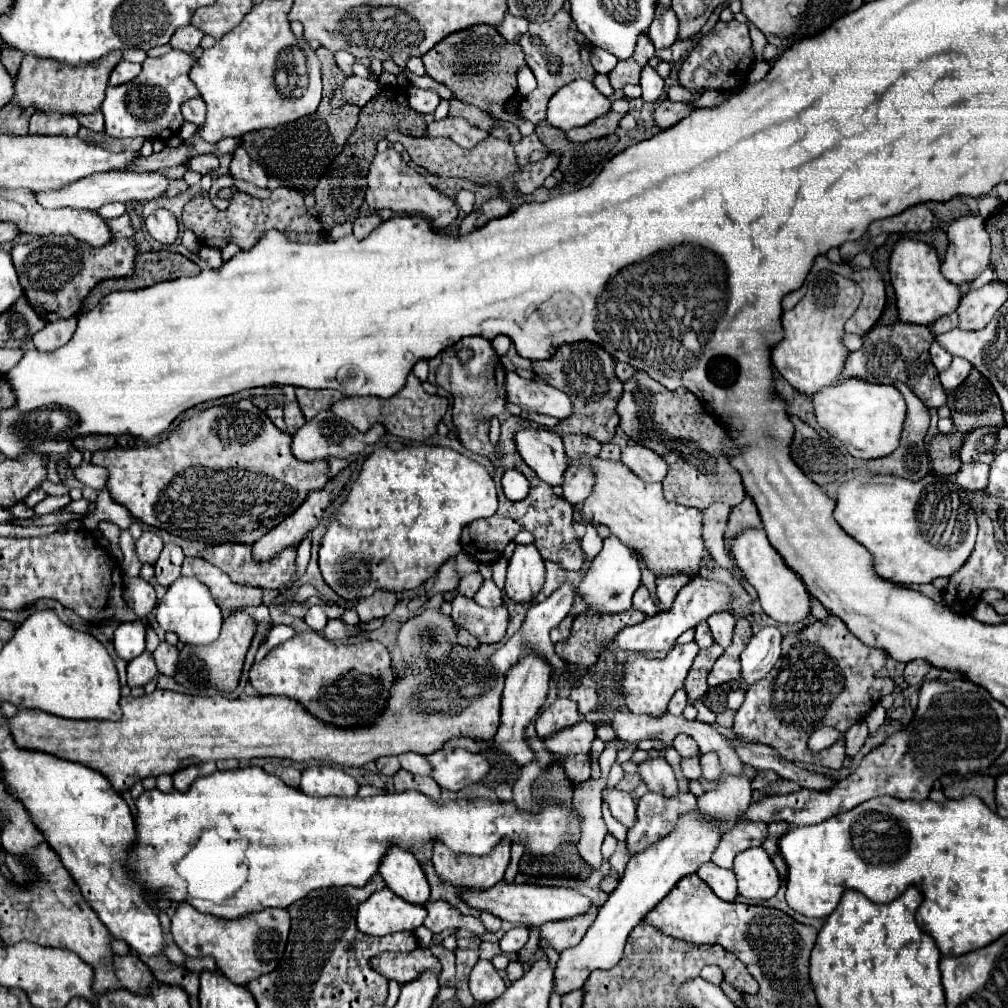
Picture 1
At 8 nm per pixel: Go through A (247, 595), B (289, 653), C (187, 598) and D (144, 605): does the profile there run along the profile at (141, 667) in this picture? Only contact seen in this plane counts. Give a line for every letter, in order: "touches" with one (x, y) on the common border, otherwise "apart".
A: apart
B: apart
C: apart
D: apart

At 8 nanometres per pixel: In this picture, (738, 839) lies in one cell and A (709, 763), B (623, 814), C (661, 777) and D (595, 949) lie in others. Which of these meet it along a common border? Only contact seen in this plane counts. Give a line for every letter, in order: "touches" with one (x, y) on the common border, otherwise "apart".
A: apart
B: apart
C: apart
D: touches (722, 837)

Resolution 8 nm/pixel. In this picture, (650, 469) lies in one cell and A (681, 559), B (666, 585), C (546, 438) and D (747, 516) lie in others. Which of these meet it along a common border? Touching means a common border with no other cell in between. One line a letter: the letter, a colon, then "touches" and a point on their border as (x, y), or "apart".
A: touches (637, 474)
B: apart
C: apart
D: apart

